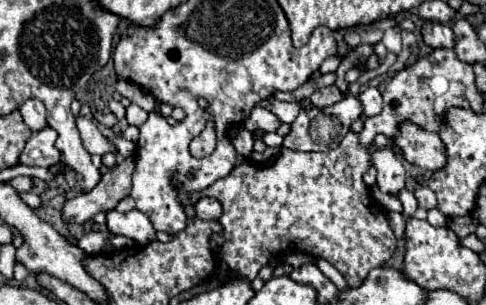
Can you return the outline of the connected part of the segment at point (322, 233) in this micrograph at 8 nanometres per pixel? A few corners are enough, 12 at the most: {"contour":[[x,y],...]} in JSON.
{"contour":[[357,135],[281,149],[215,197],[223,261],[253,281],[289,251],[361,285],[395,251]]}

